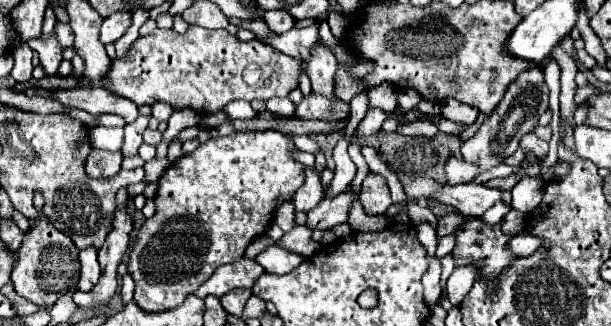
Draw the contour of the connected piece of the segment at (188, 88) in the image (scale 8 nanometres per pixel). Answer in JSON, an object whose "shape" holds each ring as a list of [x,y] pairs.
{"shape":[[[191,24],[185,34],[177,34],[171,28],[155,28],[153,34],[139,36],[125,58],[115,58],[111,72],[107,74],[107,80],[101,84],[113,94],[119,94],[123,98],[133,100],[137,106],[141,104],[155,104],[155,102],[167,102],[173,110],[195,110],[197,114],[211,114],[223,110],[225,104],[231,100],[271,100],[275,96],[287,96],[295,86],[297,78],[303,70],[303,62],[295,60],[291,56],[285,56],[283,52],[277,52],[275,48],[269,48],[267,44],[259,40],[241,42],[237,36],[229,34],[227,30],[207,30],[197,24]]]}

